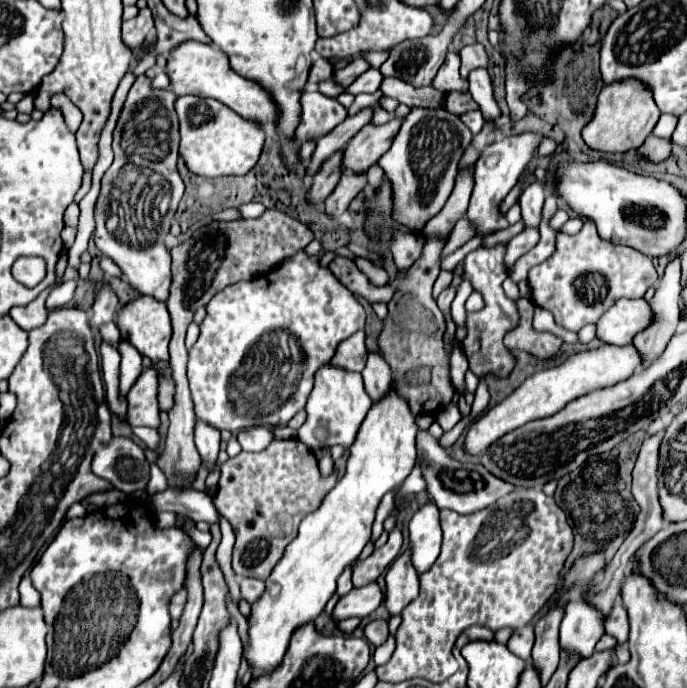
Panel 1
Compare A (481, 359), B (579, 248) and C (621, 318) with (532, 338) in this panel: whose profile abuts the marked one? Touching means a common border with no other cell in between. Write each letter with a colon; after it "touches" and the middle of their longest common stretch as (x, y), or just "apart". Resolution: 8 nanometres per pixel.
A: touches (511, 329)
B: touches (532, 302)
C: apart

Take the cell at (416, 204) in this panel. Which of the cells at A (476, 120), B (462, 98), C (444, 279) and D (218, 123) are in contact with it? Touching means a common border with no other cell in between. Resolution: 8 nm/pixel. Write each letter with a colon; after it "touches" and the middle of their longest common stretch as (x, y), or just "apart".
A: touches (466, 125)
B: touches (451, 112)
C: apart
D: apart

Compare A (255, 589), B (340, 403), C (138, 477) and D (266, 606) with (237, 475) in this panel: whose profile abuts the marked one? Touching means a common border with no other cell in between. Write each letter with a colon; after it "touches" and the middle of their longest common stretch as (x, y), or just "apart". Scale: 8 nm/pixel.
A: touches (253, 577)
B: touches (304, 444)
C: apart
D: touches (297, 530)

